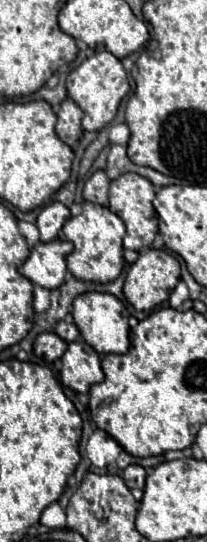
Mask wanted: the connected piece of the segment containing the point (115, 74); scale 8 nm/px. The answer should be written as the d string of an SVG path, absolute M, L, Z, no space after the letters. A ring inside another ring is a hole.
M99 51L95 55L91 55L89 59L85 59L77 69L73 69L67 75L67 93L83 111L83 121L81 121L83 129L99 131L107 123L113 121L121 99L129 93L127 73L115 55L111 55L109 51Z

